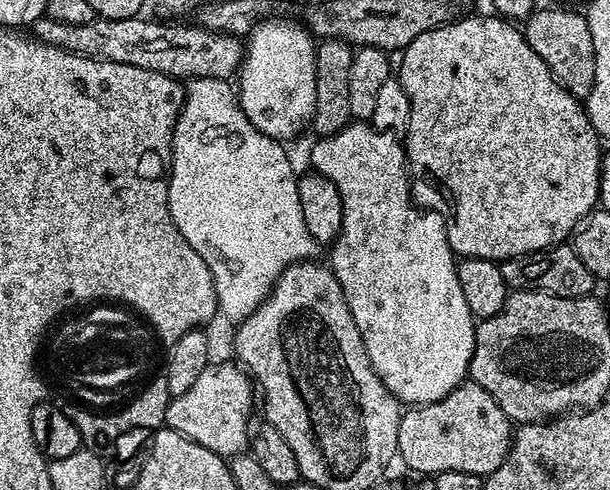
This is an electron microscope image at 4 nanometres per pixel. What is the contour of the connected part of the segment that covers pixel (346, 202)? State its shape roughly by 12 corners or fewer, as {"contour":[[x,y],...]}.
{"contour":[[403,141],[313,142],[340,190],[328,267],[403,405],[467,379],[476,317]]}

